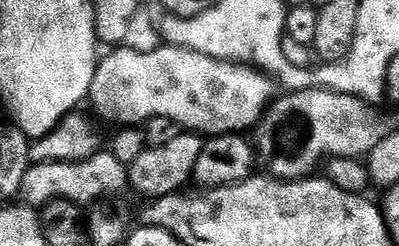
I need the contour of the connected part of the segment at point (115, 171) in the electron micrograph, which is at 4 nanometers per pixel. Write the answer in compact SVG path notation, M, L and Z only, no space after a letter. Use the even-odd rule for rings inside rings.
M99 150L82 161L29 163L24 175L24 185L20 187L18 196L33 210L39 210L55 200L69 200L81 206L92 206L105 198L112 198L108 196L118 195L123 188L127 189L129 184L129 165L118 162L111 150Z

